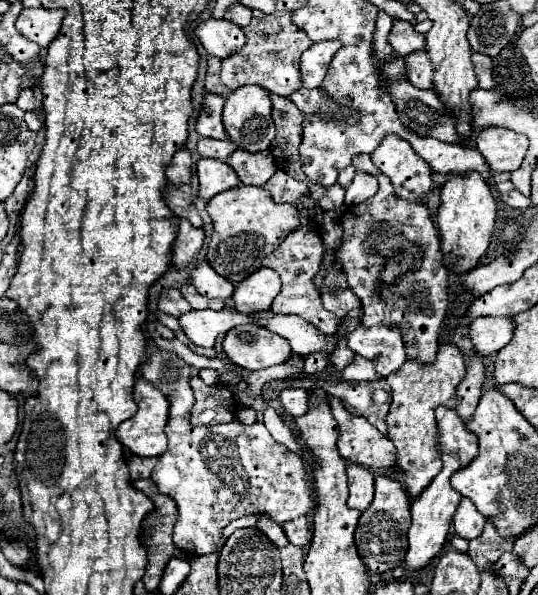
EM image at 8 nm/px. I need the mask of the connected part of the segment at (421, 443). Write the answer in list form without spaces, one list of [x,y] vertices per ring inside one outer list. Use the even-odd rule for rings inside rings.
[[[440,345],[436,363],[422,365],[418,361],[406,361],[402,369],[386,377],[392,387],[392,405],[386,417],[388,437],[396,447],[396,467],[410,501],[414,501],[440,473],[440,449],[436,441],[434,409],[438,405],[456,407],[456,383],[464,379],[464,357],[456,345]]]

